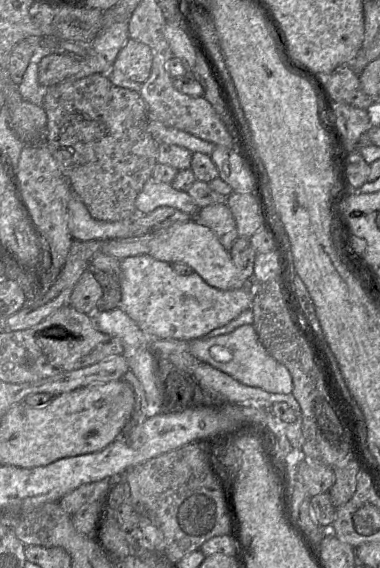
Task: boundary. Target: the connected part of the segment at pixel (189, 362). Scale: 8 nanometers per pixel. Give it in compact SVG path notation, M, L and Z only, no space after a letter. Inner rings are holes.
M242 325L234 331L192 340L150 339L149 350L153 361L163 358L185 371L194 371L202 361L247 386L260 388L274 394L291 394L293 380L285 365L278 362L261 343L253 325Z

